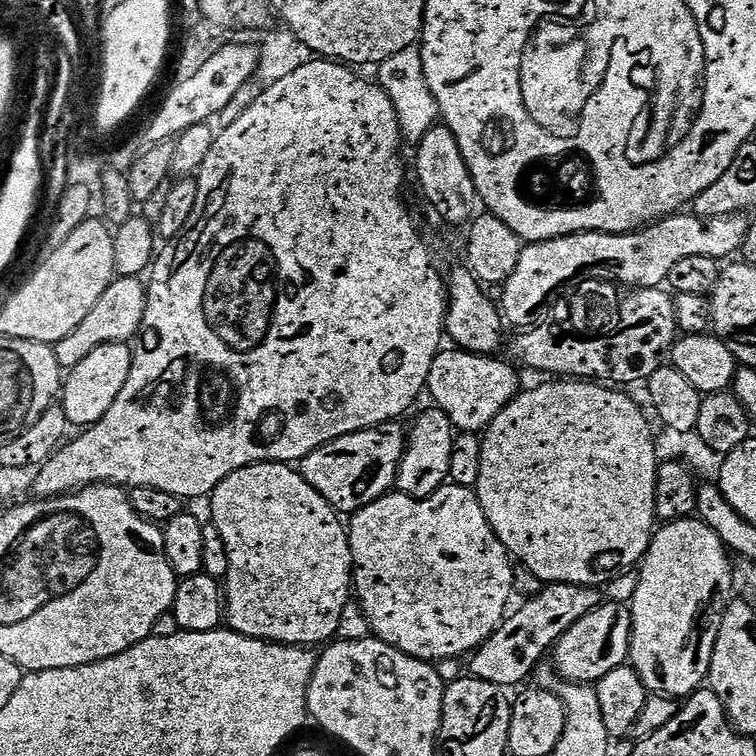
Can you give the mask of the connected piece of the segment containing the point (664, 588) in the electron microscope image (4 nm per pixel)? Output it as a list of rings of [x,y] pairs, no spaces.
[[[681,518],[679,520],[669,520],[661,523],[655,529],[652,541],[648,547],[648,553],[638,565],[638,590],[634,590],[634,598],[630,602],[632,609],[632,645],[628,651],[630,666],[642,678],[645,688],[649,693],[658,696],[671,696],[673,698],[687,698],[697,691],[707,681],[708,671],[710,670],[710,658],[714,654],[714,642],[718,638],[720,623],[724,617],[732,596],[732,584],[734,588],[734,568],[730,561],[730,552],[719,540],[718,534],[706,525],[699,518]]]

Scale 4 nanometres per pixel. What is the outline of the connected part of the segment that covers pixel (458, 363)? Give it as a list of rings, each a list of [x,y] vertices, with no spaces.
[[[441,350],[436,353],[428,375],[427,395],[432,395],[431,403],[442,409],[446,418],[450,418],[457,433],[483,433],[521,391],[520,376],[507,359],[496,360],[500,358],[495,355],[480,356],[476,352],[463,350],[451,351]]]

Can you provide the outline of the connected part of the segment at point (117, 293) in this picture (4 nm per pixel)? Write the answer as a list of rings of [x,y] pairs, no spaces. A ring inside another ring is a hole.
[[[120,276],[113,280],[111,286],[106,290],[106,294],[102,294],[102,298],[98,298],[98,303],[91,308],[90,314],[86,314],[86,318],[82,318],[82,323],[74,330],[70,330],[70,334],[66,334],[66,338],[62,338],[62,342],[54,345],[58,366],[62,370],[71,370],[88,355],[94,354],[94,350],[98,350],[98,346],[131,341],[142,326],[147,301],[148,289],[143,279],[134,276]]]

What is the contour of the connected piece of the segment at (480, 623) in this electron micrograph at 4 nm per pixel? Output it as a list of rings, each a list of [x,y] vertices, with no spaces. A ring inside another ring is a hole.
[[[446,483],[434,494],[430,494],[421,500],[415,500],[412,496],[403,496],[398,491],[391,491],[388,495],[370,502],[362,510],[351,513],[350,523],[347,525],[348,545],[352,551],[352,575],[354,577],[354,596],[358,601],[358,607],[375,639],[394,646],[400,652],[406,653],[419,660],[429,662],[452,662],[455,656],[467,657],[469,654],[481,648],[488,641],[500,625],[506,619],[504,607],[512,596],[512,568],[514,561],[508,555],[507,550],[502,546],[500,539],[494,534],[492,527],[486,522],[486,516],[480,508],[480,503],[475,491],[470,488],[463,488],[454,483]]]

